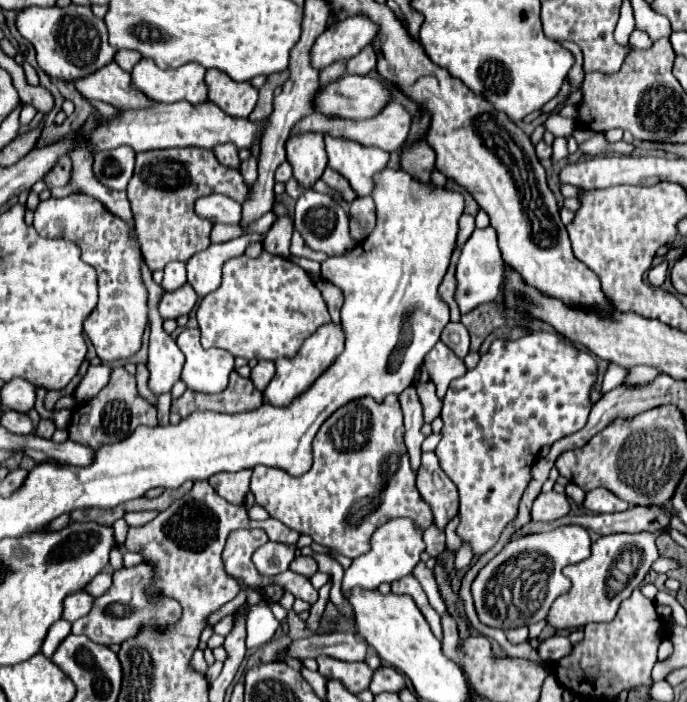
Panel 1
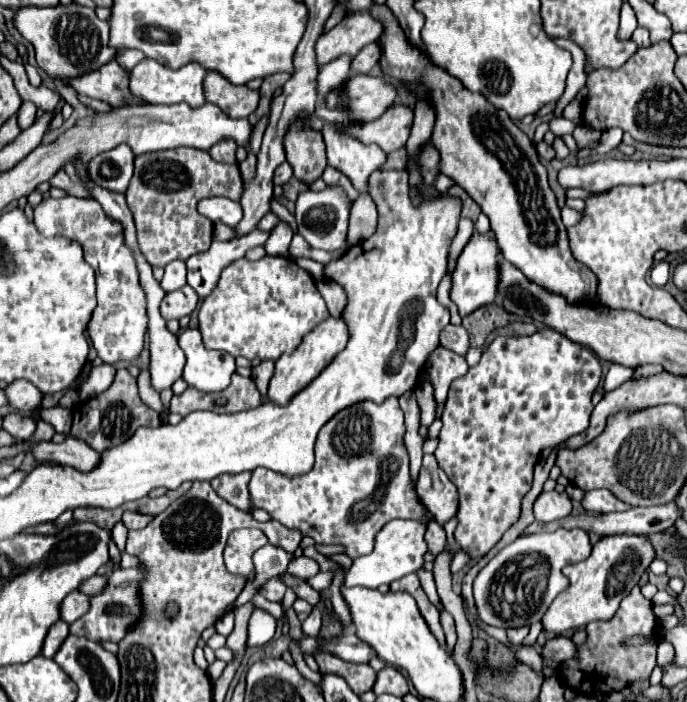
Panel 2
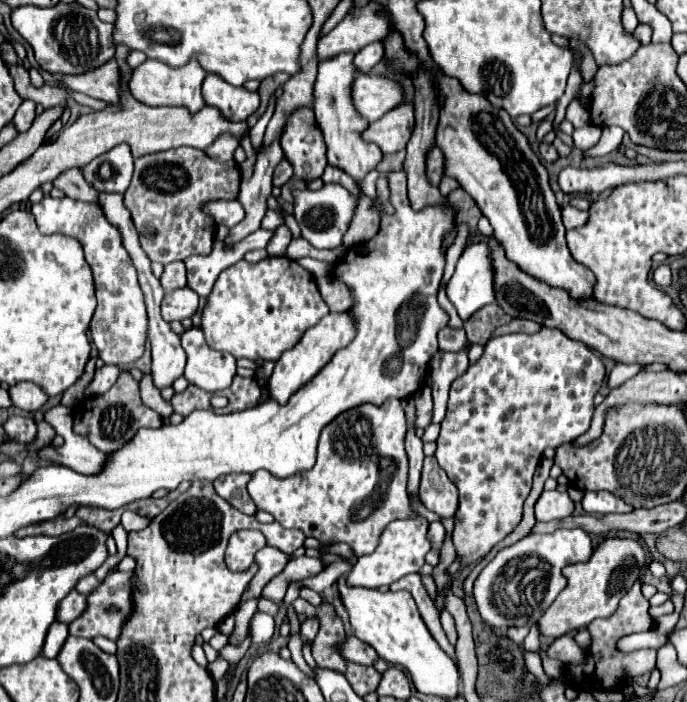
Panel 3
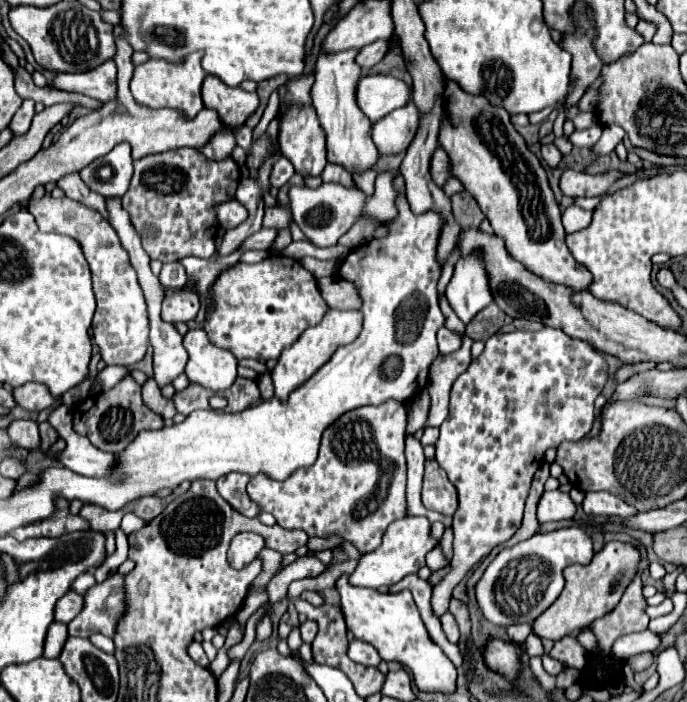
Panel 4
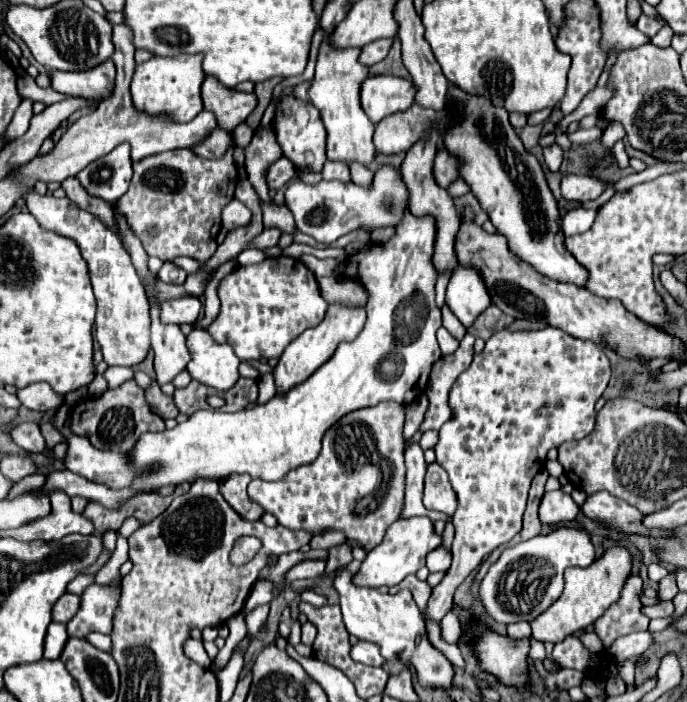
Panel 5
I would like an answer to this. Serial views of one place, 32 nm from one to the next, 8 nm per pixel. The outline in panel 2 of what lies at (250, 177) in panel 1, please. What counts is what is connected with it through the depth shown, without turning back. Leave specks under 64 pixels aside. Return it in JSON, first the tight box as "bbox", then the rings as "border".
{"bbox":[239,144,257,180],"border":[[[248,144],[245,148],[248,152],[248,156],[246,160],[239,163],[239,170],[244,180],[252,179],[255,176],[257,163],[256,155],[251,151],[250,145]]]}

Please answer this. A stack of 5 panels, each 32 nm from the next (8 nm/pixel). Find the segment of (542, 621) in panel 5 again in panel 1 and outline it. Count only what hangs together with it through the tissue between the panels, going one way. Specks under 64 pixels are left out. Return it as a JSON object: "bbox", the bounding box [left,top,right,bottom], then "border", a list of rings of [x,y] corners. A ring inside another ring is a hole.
{"bbox":[548,532,660,630],"border":[[[622,532],[622,534],[610,534],[610,536],[604,536],[604,538],[598,538],[594,544],[592,544],[592,556],[588,560],[582,560],[578,564],[570,564],[566,566],[562,572],[572,580],[572,590],[562,594],[550,608],[548,612],[548,624],[554,626],[554,628],[564,628],[564,630],[572,630],[572,628],[582,628],[590,622],[612,622],[616,612],[618,612],[618,606],[624,598],[628,598],[632,594],[634,588],[638,588],[644,580],[644,576],[650,572],[652,564],[660,558],[658,554],[658,548],[656,548],[656,538],[658,538],[660,532],[636,532],[636,534],[628,534],[628,532]],[[636,546],[640,552],[642,552],[642,566],[636,570],[636,576],[624,586],[622,592],[610,592],[608,588],[608,576],[610,576],[610,566],[612,562],[622,554],[622,550],[628,550]]]}

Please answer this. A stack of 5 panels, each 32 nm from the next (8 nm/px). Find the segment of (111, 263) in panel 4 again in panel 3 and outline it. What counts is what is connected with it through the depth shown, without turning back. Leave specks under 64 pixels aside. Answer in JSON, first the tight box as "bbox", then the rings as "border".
{"bbox":[32,196,148,364],"border":[[[44,196],[42,202],[32,206],[32,214],[42,234],[64,234],[76,238],[84,248],[84,258],[94,272],[94,286],[98,298],[98,306],[90,322],[90,334],[94,346],[98,348],[98,356],[106,364],[136,362],[144,352],[148,316],[136,268],[132,266],[132,258],[128,256],[128,250],[120,240],[118,228],[106,220],[98,204],[72,200],[68,196],[60,200]]]}

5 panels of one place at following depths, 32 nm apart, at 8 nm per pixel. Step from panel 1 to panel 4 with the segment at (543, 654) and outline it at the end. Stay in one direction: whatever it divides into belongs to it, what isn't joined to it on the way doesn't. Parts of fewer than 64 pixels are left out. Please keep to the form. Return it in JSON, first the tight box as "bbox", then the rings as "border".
{"bbox":[550,636,588,668],"border":[[[564,636],[564,640],[554,642],[550,656],[560,660],[564,666],[568,668],[584,668],[588,664],[588,652],[578,644],[578,640],[574,636]]]}

